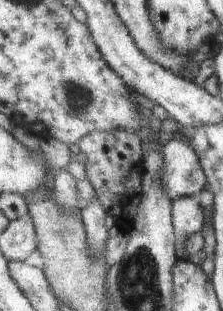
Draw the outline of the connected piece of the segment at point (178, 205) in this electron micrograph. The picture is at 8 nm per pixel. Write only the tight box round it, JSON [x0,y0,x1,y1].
[173,196,207,259]

